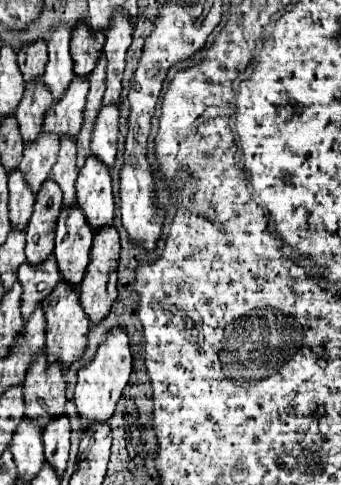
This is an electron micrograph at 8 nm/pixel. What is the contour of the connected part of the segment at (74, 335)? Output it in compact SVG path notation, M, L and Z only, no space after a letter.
M60 279L58 285L52 289L52 293L44 299L44 313L46 313L46 353L48 361L58 361L62 367L68 367L72 361L76 361L84 347L86 347L86 333L90 327L90 319L84 313L80 305L80 293L74 285Z

